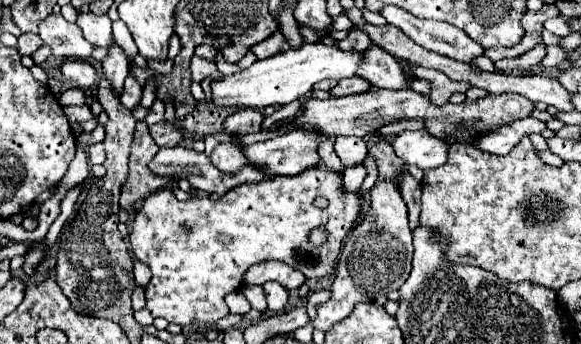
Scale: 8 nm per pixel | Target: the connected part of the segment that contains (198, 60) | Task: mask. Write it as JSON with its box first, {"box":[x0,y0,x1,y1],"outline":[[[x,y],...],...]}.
{"box":[190,57,222,81],"outline":[[[192,57],[190,61],[190,71],[192,71],[192,79],[194,81],[202,81],[204,77],[212,77],[212,79],[222,79],[220,77],[220,71],[216,69],[216,63],[214,61],[208,61],[208,59],[202,59],[202,57]]]}

